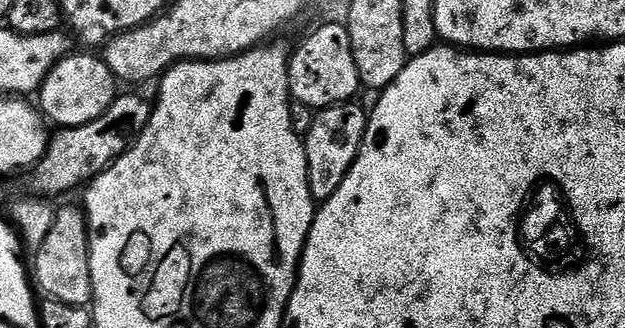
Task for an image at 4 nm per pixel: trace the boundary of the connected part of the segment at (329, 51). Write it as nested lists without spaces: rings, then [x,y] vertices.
[[[343,22],[322,24],[301,41],[296,52],[291,52],[288,88],[292,90],[293,99],[313,109],[333,107],[357,98],[362,84],[358,77],[358,65],[354,61],[354,49],[350,45],[350,33]]]

